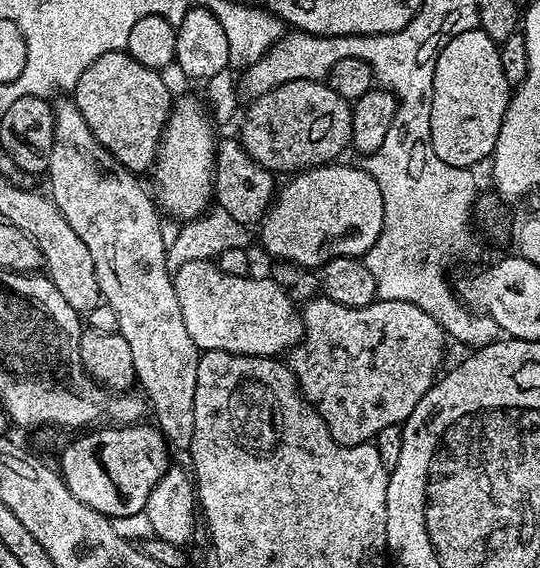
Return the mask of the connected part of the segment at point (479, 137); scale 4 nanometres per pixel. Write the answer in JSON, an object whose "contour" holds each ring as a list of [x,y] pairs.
{"contour":[[[464,30],[462,34],[456,34],[445,47],[439,52],[437,63],[435,64],[435,80],[433,81],[433,99],[431,100],[431,144],[435,156],[439,156],[439,160],[443,160],[443,164],[451,164],[452,166],[464,166],[466,168],[476,167],[476,162],[481,162],[492,155],[497,137],[499,136],[499,128],[503,124],[503,116],[509,107],[511,97],[511,83],[507,80],[507,76],[503,72],[503,60],[501,59],[501,51],[498,43],[491,40],[491,36],[487,36],[482,30]]]}

